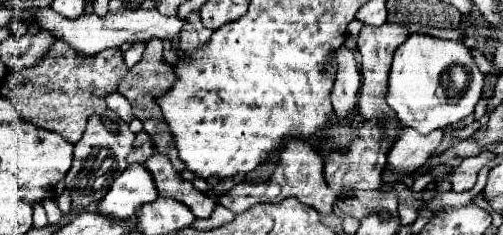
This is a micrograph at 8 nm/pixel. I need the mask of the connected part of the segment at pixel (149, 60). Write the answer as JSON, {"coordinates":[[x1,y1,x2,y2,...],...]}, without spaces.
{"coordinates":[[152,38,152,40,146,42,146,50,144,50,142,60,136,66,132,66,122,80,118,80,118,92,132,104,134,116,140,118,142,124,144,124,144,132,148,132,152,136,152,144,154,144,156,152,168,156,170,162,172,162,172,166,178,172,182,172,184,166,182,166,182,160,178,160,178,152,174,148,172,136,168,134,168,124,162,120,162,112,154,104,154,96,166,92,166,88,170,88,170,84,174,84,174,72,172,72,172,66,162,56,162,40]]}

